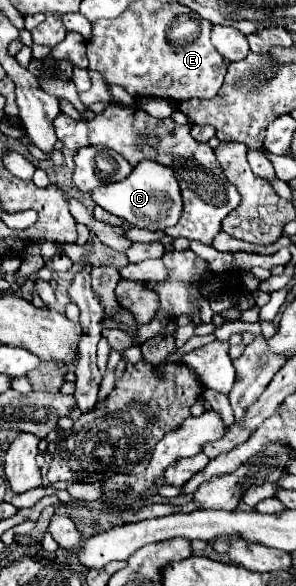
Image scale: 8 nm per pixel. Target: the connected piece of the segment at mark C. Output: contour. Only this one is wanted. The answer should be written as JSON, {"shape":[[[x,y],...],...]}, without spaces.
{"shape":[[[153,160],[139,162],[133,168],[133,172],[129,174],[129,178],[93,190],[91,198],[101,208],[105,208],[107,212],[127,220],[131,226],[147,228],[151,232],[157,232],[157,230],[163,230],[163,228],[169,228],[169,226],[177,224],[177,220],[181,216],[181,210],[183,210],[179,184],[177,184],[177,180],[173,176],[173,170],[161,166],[161,164],[153,162]]]}

